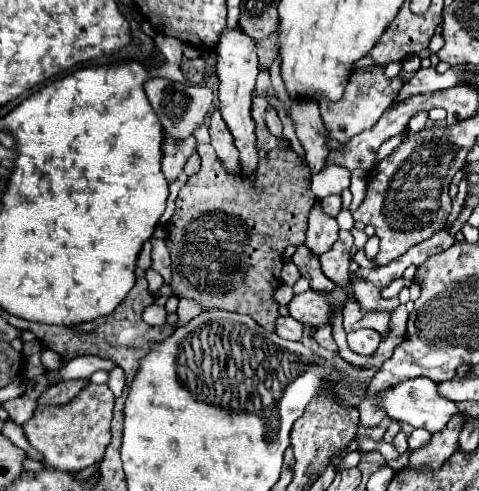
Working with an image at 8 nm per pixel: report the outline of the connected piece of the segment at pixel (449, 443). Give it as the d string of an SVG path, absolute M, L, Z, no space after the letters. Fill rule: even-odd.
M455 416L441 432L431 434L431 440L425 446L409 454L409 466L415 470L419 468L439 470L439 466L443 466L443 462L447 462L447 458L457 450L457 438L461 428L463 420Z

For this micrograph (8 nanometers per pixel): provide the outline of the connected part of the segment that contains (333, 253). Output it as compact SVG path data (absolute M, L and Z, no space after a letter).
M339 232L339 240L333 244L333 248L323 254L321 260L321 270L323 274L335 282L337 286L341 286L347 296L351 296L351 286L349 286L349 262L351 262L351 248L353 248L353 236L351 232Z

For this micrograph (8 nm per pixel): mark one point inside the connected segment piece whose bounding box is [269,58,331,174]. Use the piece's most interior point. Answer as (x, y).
(311, 131)

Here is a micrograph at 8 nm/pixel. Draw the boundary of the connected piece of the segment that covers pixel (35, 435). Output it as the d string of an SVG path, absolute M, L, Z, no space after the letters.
M87 384L67 406L41 406L33 418L23 424L29 444L45 456L45 466L61 472L79 472L101 462L111 442L111 418L115 396L105 384Z

